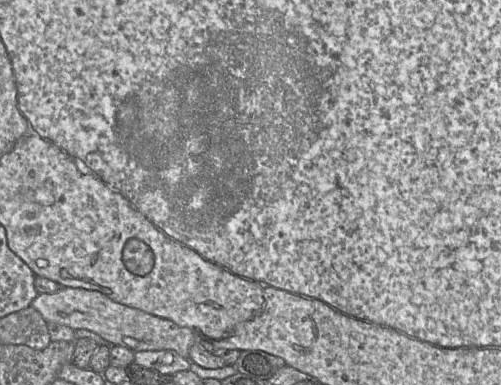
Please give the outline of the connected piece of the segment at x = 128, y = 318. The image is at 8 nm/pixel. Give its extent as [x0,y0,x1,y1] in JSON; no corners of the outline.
[31,288,196,359]

